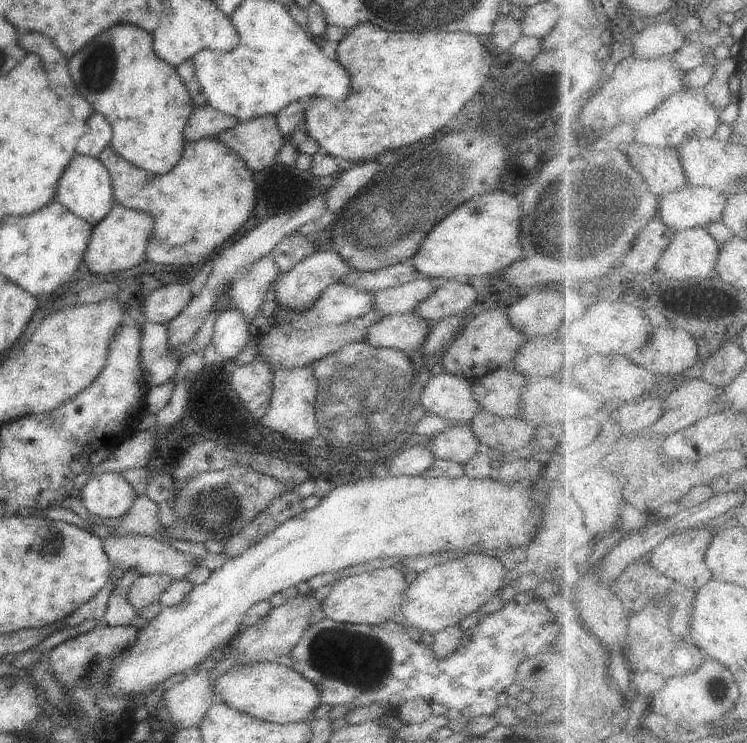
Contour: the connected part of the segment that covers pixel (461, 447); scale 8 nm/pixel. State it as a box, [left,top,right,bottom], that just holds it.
[427,423,483,464]

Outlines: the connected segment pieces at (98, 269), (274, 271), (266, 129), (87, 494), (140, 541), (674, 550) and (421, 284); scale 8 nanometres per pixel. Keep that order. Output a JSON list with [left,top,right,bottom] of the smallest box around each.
[[83,203,154,274],[229,255,280,321],[217,115,285,172],[77,470,136,519],[102,534,198,581],[649,530,714,588],[374,276,444,317]]

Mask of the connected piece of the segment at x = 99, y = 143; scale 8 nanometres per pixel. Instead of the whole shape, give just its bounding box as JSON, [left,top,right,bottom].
[76,113,112,158]

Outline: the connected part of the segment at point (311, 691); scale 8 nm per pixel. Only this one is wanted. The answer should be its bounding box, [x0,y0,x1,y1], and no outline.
[214,661,322,724]

